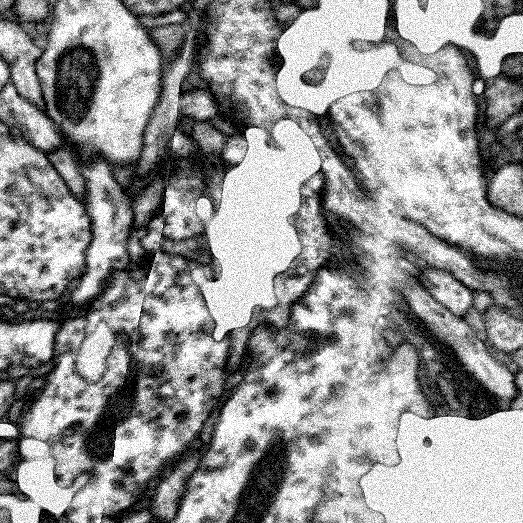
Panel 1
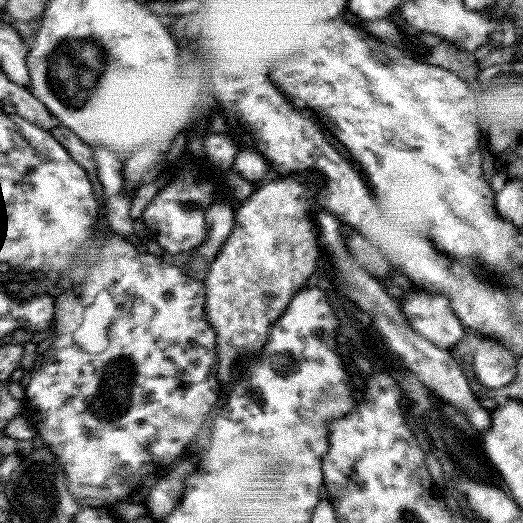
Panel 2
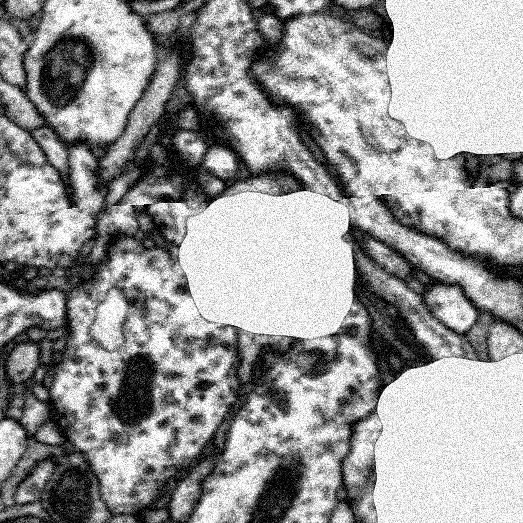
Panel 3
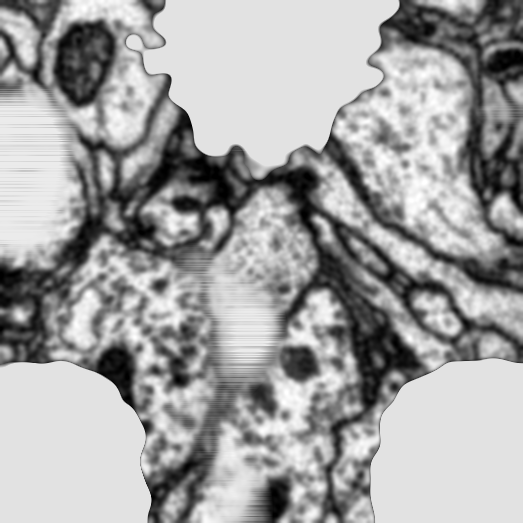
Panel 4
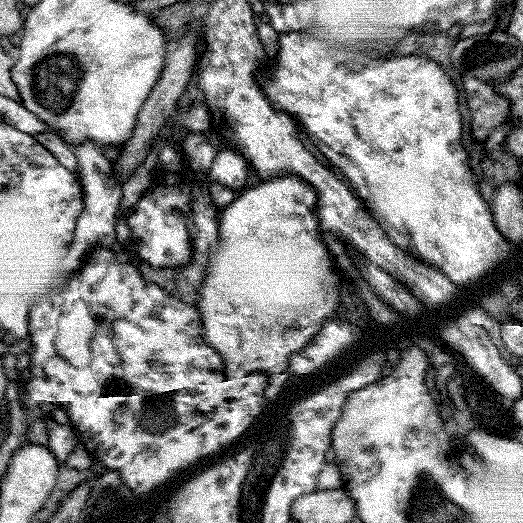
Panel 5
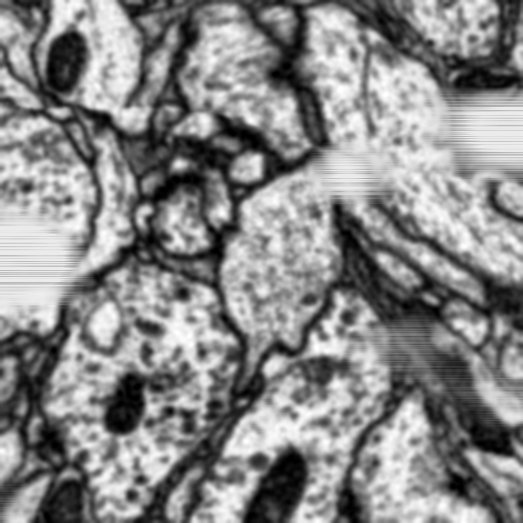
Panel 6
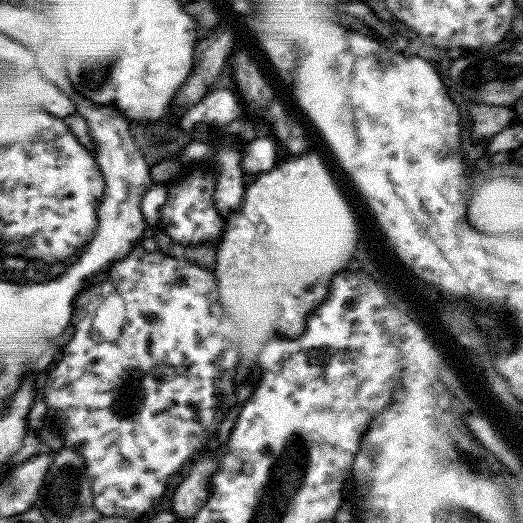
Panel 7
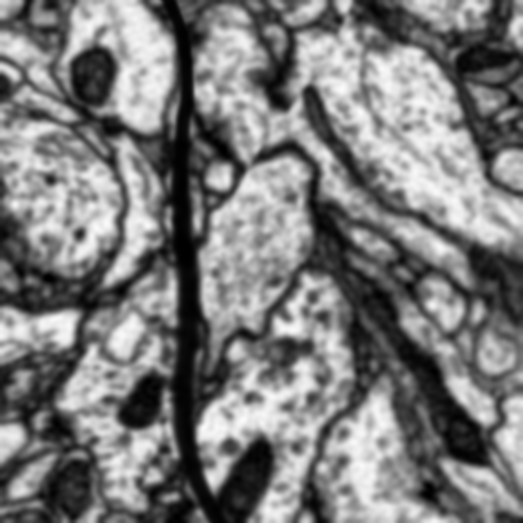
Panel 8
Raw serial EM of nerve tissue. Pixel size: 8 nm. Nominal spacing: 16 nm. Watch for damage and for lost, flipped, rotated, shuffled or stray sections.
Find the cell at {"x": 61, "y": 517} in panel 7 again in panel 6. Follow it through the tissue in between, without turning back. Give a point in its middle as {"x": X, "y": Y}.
{"x": 68, "y": 515}

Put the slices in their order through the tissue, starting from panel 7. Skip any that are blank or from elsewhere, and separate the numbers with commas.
7, 6, 8, 1, 5, 3, 2, 4

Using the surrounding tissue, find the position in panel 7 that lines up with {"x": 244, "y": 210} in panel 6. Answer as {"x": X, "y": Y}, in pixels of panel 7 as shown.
{"x": 252, "y": 197}

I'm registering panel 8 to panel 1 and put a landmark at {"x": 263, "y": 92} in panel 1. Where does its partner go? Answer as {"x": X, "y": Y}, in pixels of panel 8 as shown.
{"x": 245, "y": 113}

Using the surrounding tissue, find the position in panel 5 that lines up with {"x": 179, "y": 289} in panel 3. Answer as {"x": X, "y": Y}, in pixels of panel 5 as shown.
{"x": 151, "y": 315}

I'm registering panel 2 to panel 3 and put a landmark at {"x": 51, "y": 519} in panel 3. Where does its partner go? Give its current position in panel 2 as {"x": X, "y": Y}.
{"x": 15, "y": 509}

